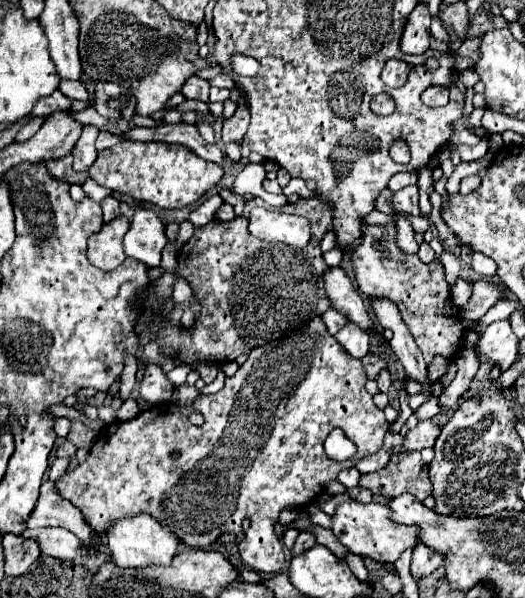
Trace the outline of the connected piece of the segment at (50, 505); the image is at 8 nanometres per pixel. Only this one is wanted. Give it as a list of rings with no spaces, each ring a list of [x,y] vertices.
[[[49,479],[43,481],[37,505],[27,517],[25,525],[31,529],[47,527],[47,525],[65,527],[65,529],[71,529],[81,541],[91,543],[89,525],[83,521],[83,515],[79,513],[79,509],[75,509],[75,505],[59,497],[59,493],[55,491],[55,483]]]

